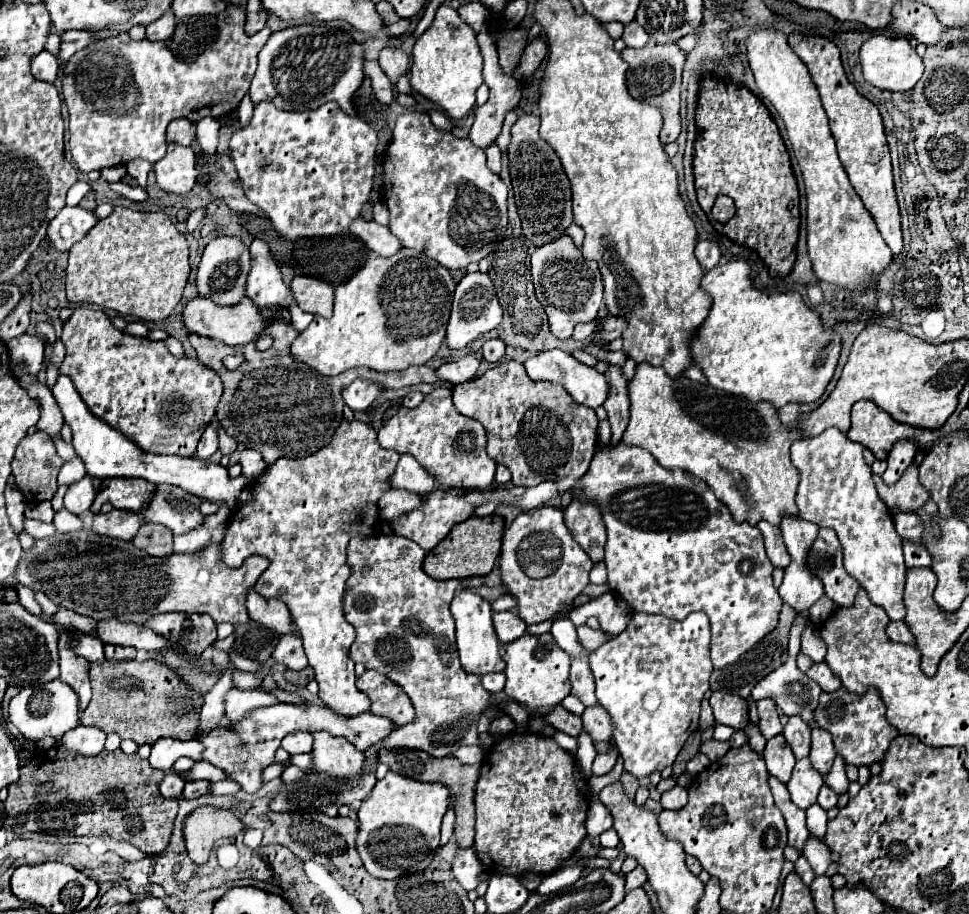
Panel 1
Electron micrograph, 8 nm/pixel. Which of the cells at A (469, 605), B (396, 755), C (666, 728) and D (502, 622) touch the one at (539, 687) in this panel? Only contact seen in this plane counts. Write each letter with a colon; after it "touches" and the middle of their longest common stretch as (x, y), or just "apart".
A: touches (502, 657)
B: apart
C: touches (560, 646)
D: touches (513, 640)

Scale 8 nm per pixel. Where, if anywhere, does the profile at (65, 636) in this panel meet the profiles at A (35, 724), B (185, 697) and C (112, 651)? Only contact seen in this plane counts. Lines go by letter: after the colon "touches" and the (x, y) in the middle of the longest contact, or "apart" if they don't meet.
A: touches (73, 691)
B: touches (90, 687)
C: apart

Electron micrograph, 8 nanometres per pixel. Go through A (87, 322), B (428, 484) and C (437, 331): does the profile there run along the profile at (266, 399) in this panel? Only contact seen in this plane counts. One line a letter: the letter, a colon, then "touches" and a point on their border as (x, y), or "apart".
A: touches (220, 380)
B: apart
C: touches (347, 368)

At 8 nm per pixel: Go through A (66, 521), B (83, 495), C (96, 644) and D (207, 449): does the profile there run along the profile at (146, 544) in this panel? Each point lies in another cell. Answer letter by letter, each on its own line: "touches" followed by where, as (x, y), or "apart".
A: apart
B: apart
C: apart
D: apart

